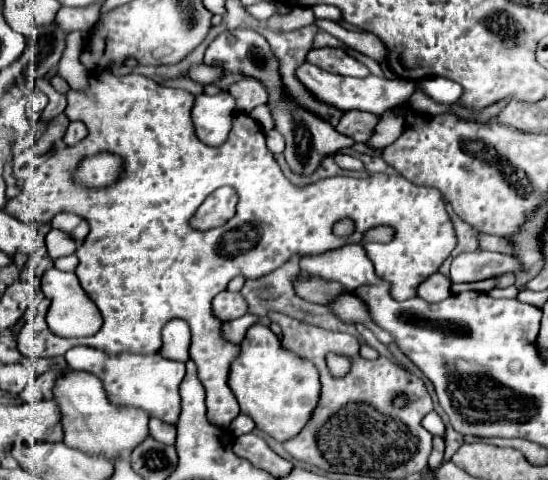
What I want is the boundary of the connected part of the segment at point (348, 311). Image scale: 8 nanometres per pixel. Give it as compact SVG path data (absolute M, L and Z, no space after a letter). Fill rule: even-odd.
M345 294L345 296L337 298L337 300L331 304L331 308L333 308L333 312L335 312L341 320L345 320L345 322L353 322L353 324L361 322L361 324L365 324L383 344L391 344L391 342L393 342L393 336L375 324L375 320L371 318L369 306L367 306L359 296L355 296L355 294Z

